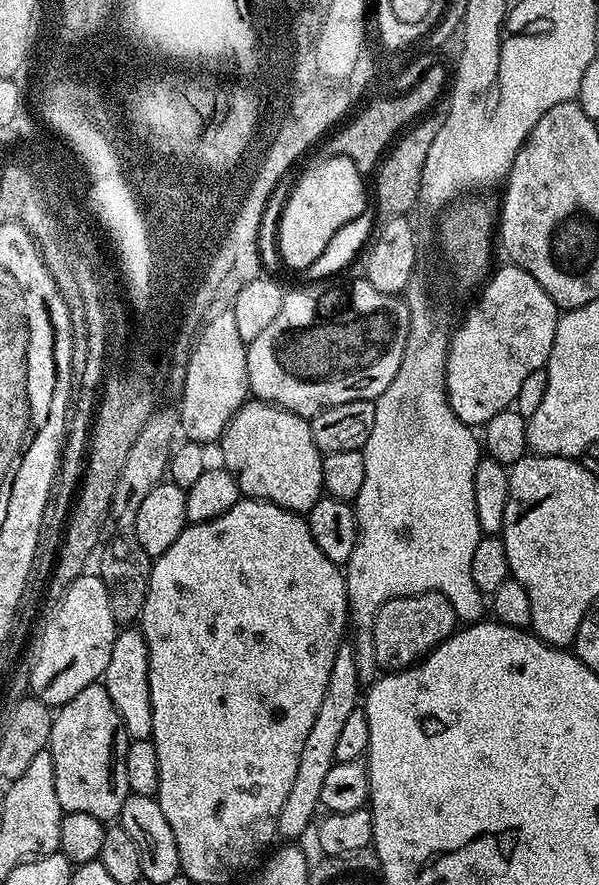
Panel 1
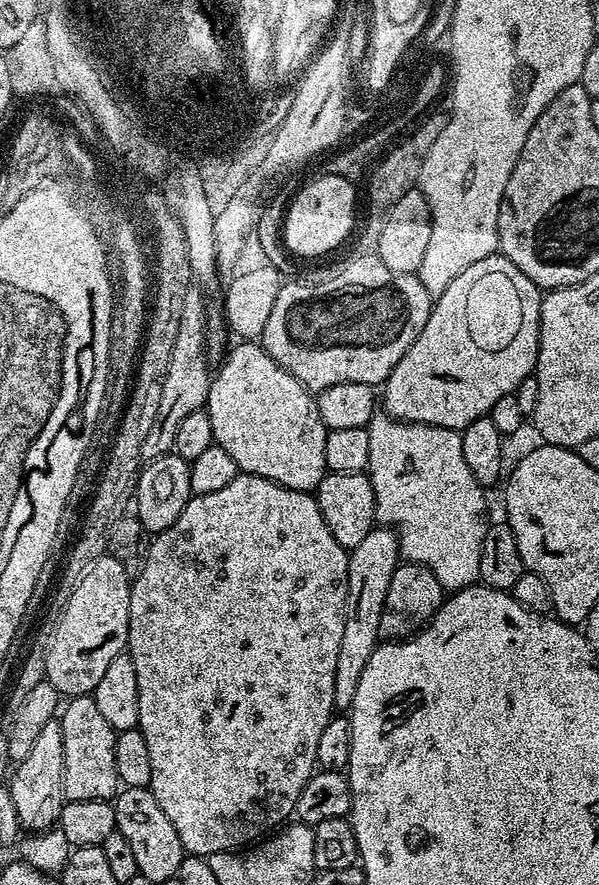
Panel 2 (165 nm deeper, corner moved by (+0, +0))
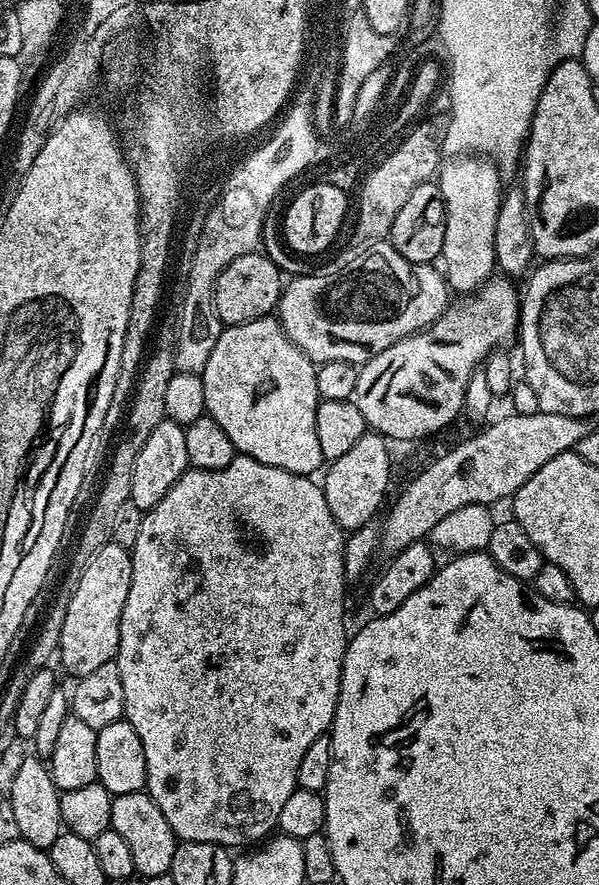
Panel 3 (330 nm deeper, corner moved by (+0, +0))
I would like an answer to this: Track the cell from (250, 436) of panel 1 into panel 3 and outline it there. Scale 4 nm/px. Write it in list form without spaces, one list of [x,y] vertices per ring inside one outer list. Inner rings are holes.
[[[275,315],[263,316],[254,322],[246,322],[245,324],[229,324],[221,331],[218,342],[214,342],[214,350],[210,350],[210,358],[206,358],[206,366],[202,373],[206,390],[207,415],[212,416],[214,422],[218,422],[218,426],[222,426],[222,430],[226,430],[230,442],[234,442],[239,455],[249,456],[258,462],[266,462],[266,466],[278,466],[278,470],[286,470],[290,474],[312,476],[319,473],[325,463],[322,449],[318,447],[318,430],[314,430],[316,405],[321,401],[316,385],[316,369],[317,365],[314,361],[306,354],[302,354],[302,350],[298,350],[298,346],[294,346],[294,342],[290,342],[290,338],[284,332],[284,327],[280,325],[279,319]]]

